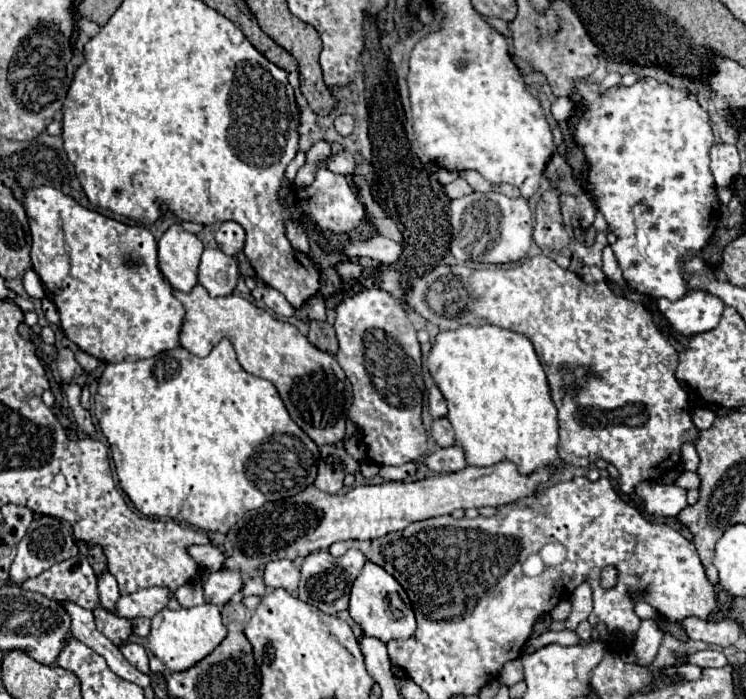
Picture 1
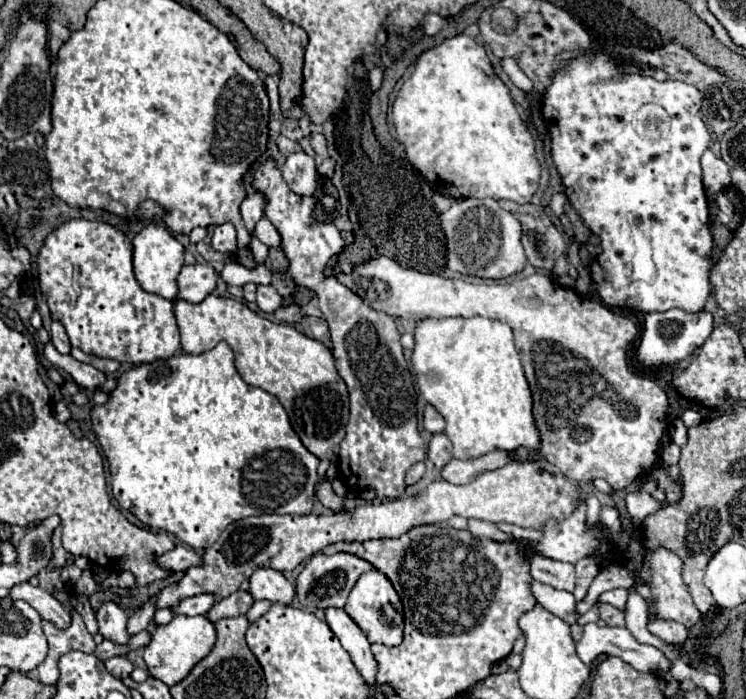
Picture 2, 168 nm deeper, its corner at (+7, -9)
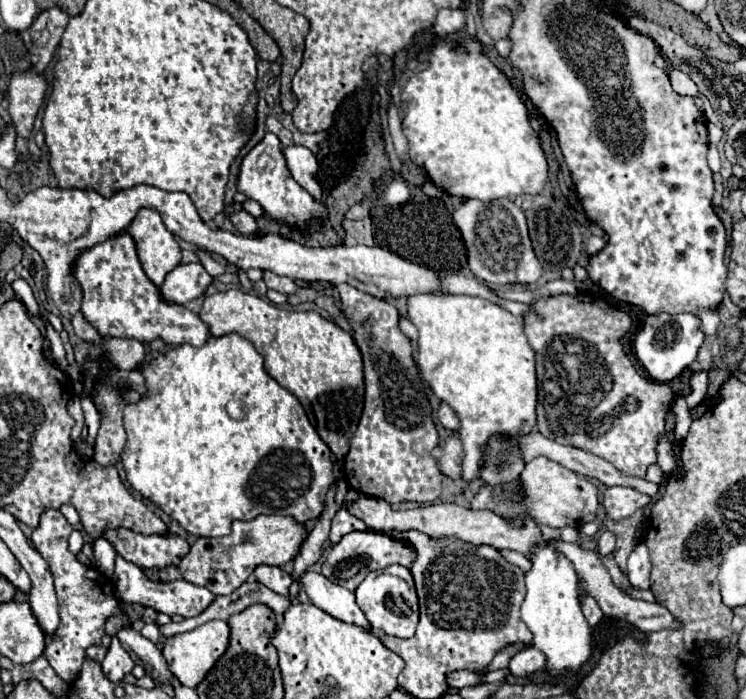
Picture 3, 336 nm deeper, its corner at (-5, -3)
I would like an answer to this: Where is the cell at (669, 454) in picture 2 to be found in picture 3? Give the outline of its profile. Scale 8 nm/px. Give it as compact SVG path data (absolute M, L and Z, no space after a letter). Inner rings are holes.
M679 396L675 399L672 407L672 412L676 416L675 424L675 444L679 445L688 434L690 425L692 424L691 413L687 407L686 397Z

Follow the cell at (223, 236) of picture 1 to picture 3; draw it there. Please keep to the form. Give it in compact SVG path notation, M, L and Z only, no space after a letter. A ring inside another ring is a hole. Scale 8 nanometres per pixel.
M244 209L232 213L232 215L230 215L230 221L232 221L232 225L234 225L242 235L252 235L252 233L258 229L258 227L256 227L256 219L254 219L250 213L246 213Z

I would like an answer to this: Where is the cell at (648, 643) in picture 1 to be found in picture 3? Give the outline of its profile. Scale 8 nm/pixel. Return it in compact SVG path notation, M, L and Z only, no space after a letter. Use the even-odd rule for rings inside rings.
M640 543L630 559L628 559L628 581L630 585L638 587L638 589L650 589L650 555L648 555L648 547L644 543Z

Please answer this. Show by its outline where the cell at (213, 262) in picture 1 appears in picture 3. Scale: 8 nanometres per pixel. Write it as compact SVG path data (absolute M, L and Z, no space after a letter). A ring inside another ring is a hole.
M202 263L178 265L168 273L164 285L160 285L160 295L166 303L184 305L206 291L212 277L206 273Z

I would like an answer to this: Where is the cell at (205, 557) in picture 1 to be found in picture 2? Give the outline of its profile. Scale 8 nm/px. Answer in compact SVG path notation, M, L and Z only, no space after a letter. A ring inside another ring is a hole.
M176 545L176 549L158 557L156 563L164 569L170 569L170 571L188 571L188 567L198 567L202 563L202 557L190 547Z

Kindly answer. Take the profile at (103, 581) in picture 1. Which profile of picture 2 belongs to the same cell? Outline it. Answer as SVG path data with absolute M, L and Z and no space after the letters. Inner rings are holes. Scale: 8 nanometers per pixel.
M106 601L100 605L98 613L98 627L100 627L100 633L114 641L114 643L126 643L128 641L128 633L126 633L126 611L116 605L114 601Z

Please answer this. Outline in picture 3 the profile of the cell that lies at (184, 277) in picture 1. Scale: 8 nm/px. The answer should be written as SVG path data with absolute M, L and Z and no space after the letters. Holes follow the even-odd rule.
M140 209L124 233L134 239L140 265L148 279L160 287L166 273L178 267L182 259L176 237L164 227L160 215L154 209Z

